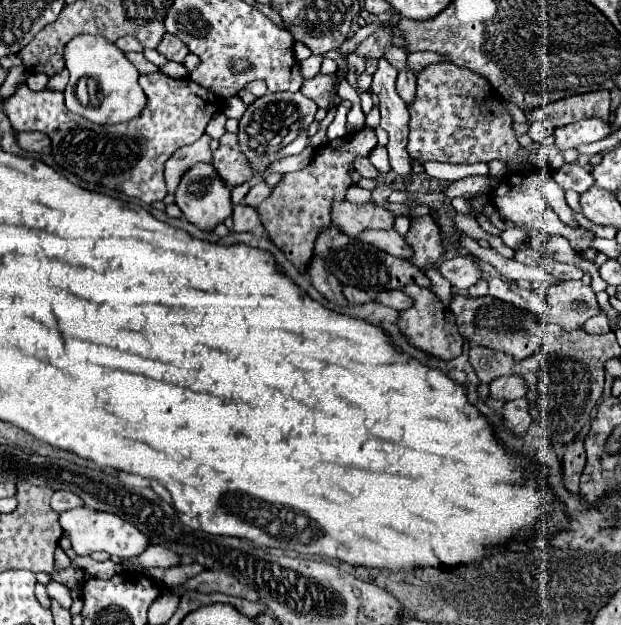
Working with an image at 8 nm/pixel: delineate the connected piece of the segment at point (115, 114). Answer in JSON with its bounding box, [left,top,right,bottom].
[64,34,146,124]

